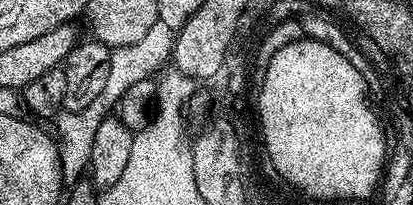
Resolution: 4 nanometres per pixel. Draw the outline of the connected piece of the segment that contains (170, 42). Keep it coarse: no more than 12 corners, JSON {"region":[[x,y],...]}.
{"region":[[158,22],[116,47],[97,101],[63,111],[57,134],[64,184],[84,178],[93,137],[125,89],[158,76],[176,32]]}

